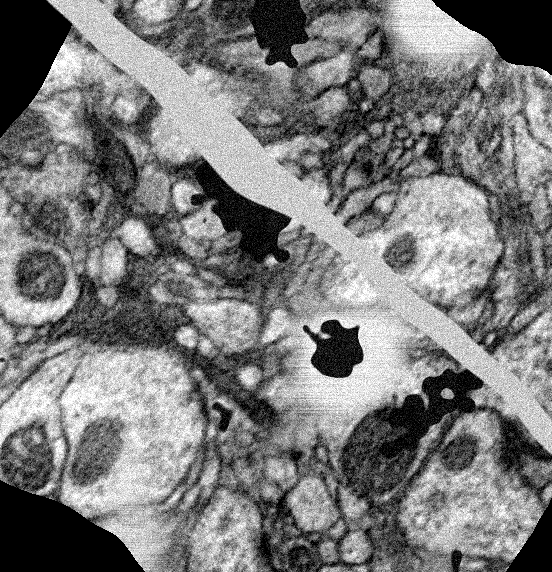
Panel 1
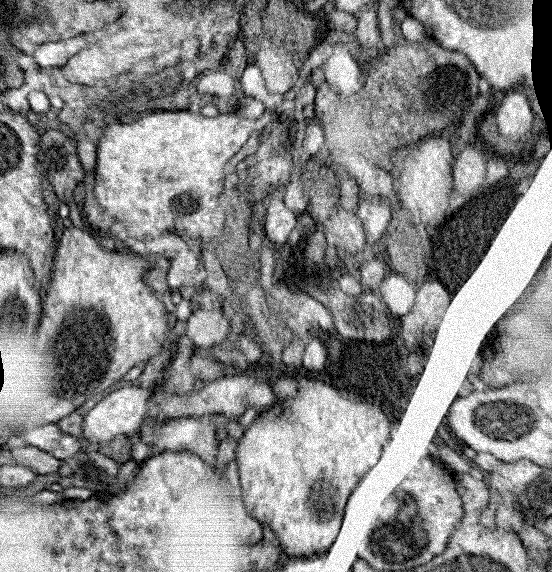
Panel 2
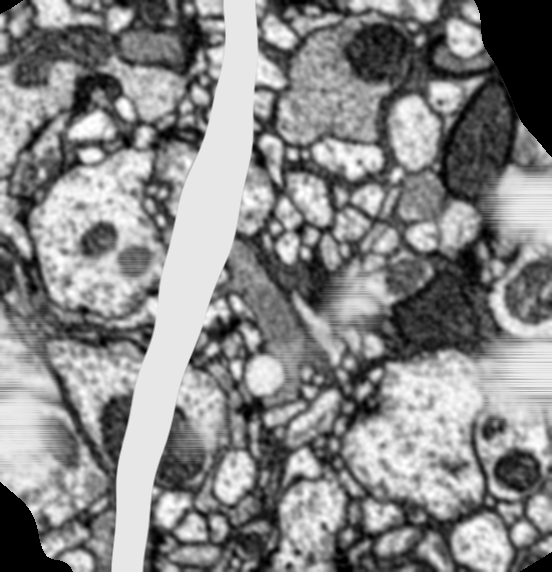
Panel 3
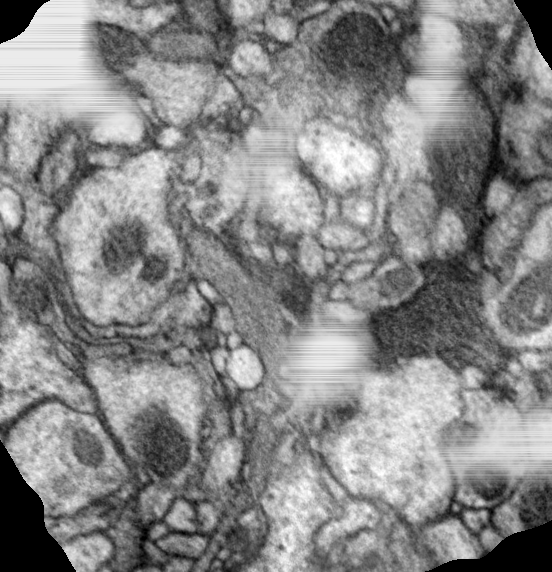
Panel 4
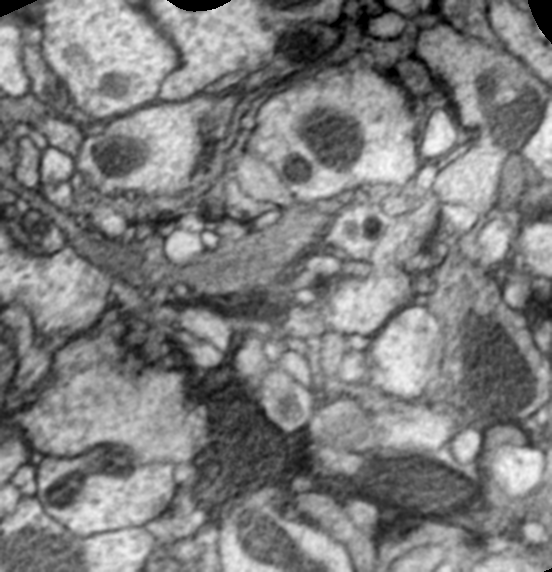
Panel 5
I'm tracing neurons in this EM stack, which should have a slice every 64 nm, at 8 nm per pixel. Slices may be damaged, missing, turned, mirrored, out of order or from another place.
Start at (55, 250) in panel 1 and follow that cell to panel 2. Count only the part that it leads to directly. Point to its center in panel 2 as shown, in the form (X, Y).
(533, 422)

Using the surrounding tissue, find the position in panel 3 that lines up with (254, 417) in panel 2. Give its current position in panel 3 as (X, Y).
(343, 427)

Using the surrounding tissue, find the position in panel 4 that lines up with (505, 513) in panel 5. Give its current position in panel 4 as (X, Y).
(488, 57)

